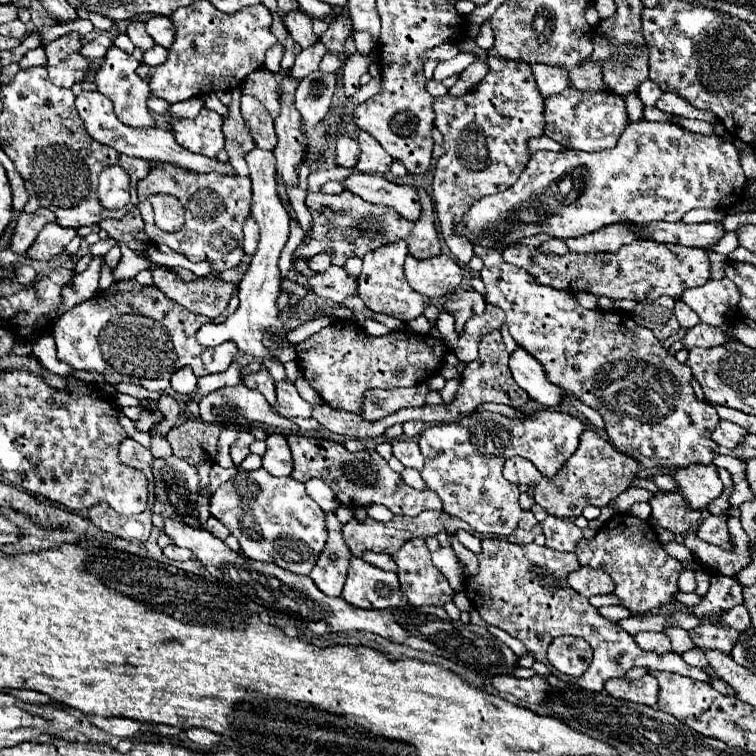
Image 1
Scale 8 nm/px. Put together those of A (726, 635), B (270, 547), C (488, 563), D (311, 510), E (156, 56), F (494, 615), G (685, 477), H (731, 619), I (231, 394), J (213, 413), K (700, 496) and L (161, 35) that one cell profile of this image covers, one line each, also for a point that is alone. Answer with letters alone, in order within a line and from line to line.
A
B D
C F
E
G K
H
I J
L

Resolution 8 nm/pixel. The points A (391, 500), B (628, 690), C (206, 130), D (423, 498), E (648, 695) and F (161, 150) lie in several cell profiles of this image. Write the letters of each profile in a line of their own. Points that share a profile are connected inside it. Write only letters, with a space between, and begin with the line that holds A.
A D
B E
C
F

